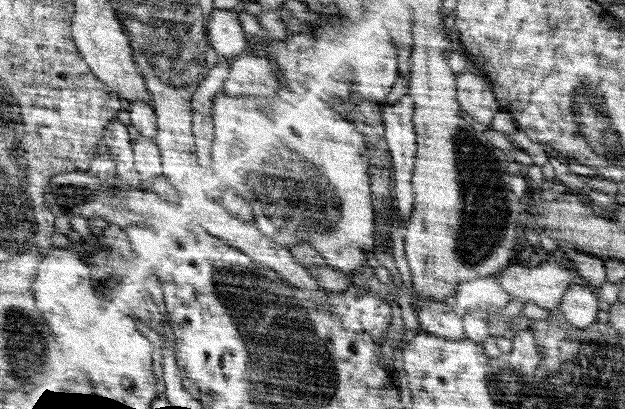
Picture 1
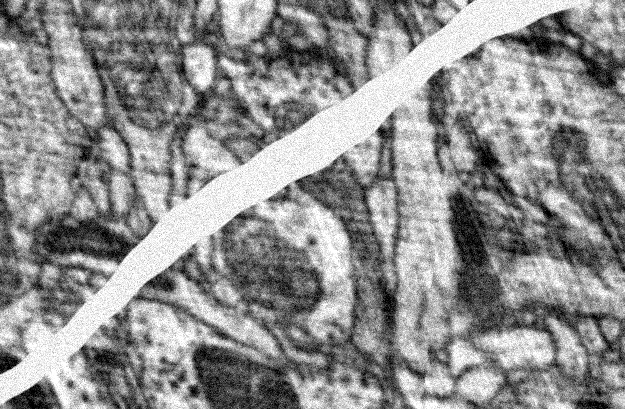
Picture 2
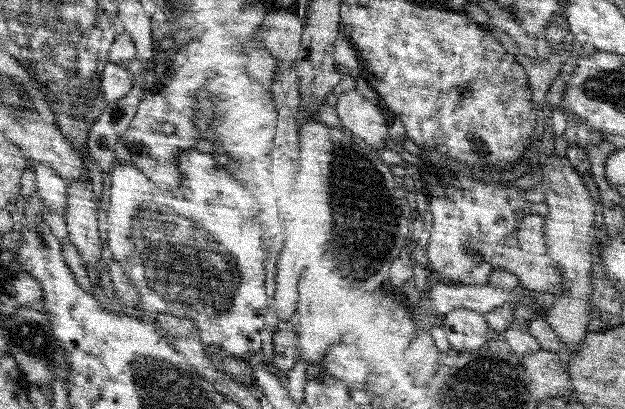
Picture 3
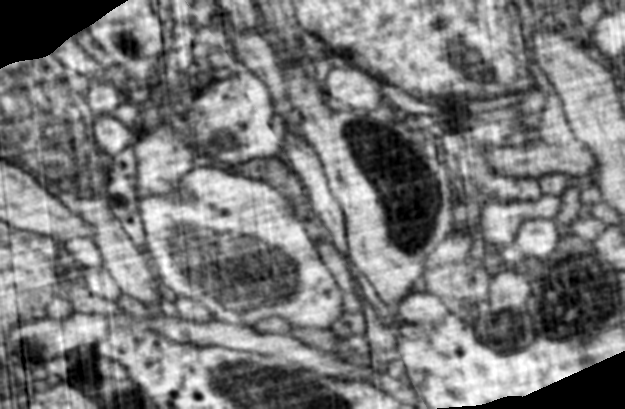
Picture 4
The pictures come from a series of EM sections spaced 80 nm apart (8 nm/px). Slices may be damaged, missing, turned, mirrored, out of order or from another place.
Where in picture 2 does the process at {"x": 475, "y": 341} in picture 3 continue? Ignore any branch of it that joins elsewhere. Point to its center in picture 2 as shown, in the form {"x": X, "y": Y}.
{"x": 573, "y": 359}

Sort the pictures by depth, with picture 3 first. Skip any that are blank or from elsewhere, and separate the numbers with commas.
3, 4, 1, 2

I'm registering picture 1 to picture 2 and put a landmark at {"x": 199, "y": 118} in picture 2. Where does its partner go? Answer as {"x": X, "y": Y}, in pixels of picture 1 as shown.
{"x": 225, "y": 81}

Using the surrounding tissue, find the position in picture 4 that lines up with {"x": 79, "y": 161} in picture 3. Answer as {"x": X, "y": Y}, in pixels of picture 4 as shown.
{"x": 106, "y": 225}

